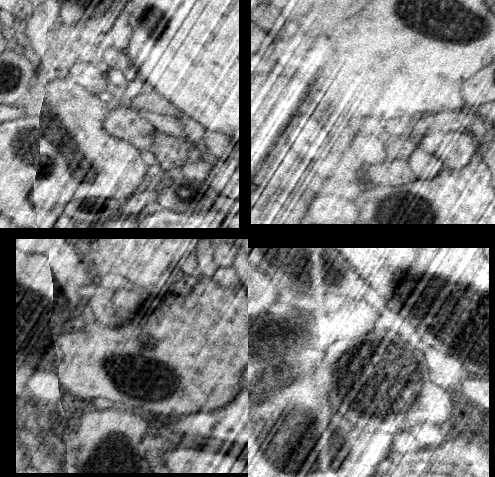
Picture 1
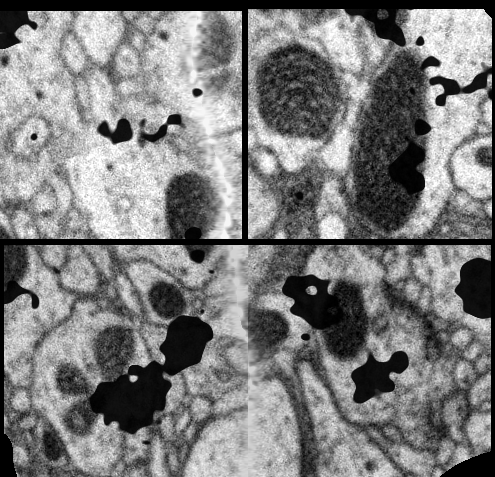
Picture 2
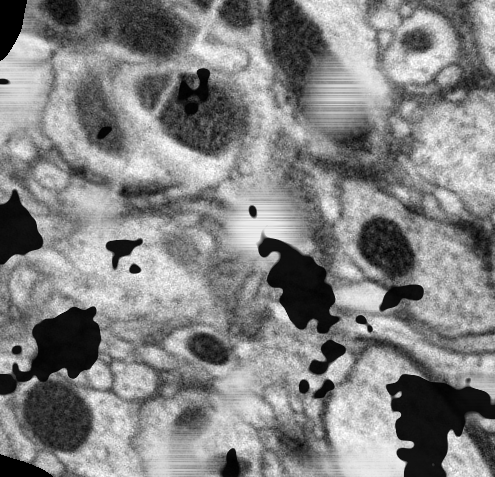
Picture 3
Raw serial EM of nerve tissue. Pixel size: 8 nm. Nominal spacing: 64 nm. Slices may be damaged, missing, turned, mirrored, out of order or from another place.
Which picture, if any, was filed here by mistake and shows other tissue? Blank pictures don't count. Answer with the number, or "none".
none

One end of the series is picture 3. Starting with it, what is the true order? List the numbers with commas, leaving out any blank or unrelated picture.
3, 2, 1

